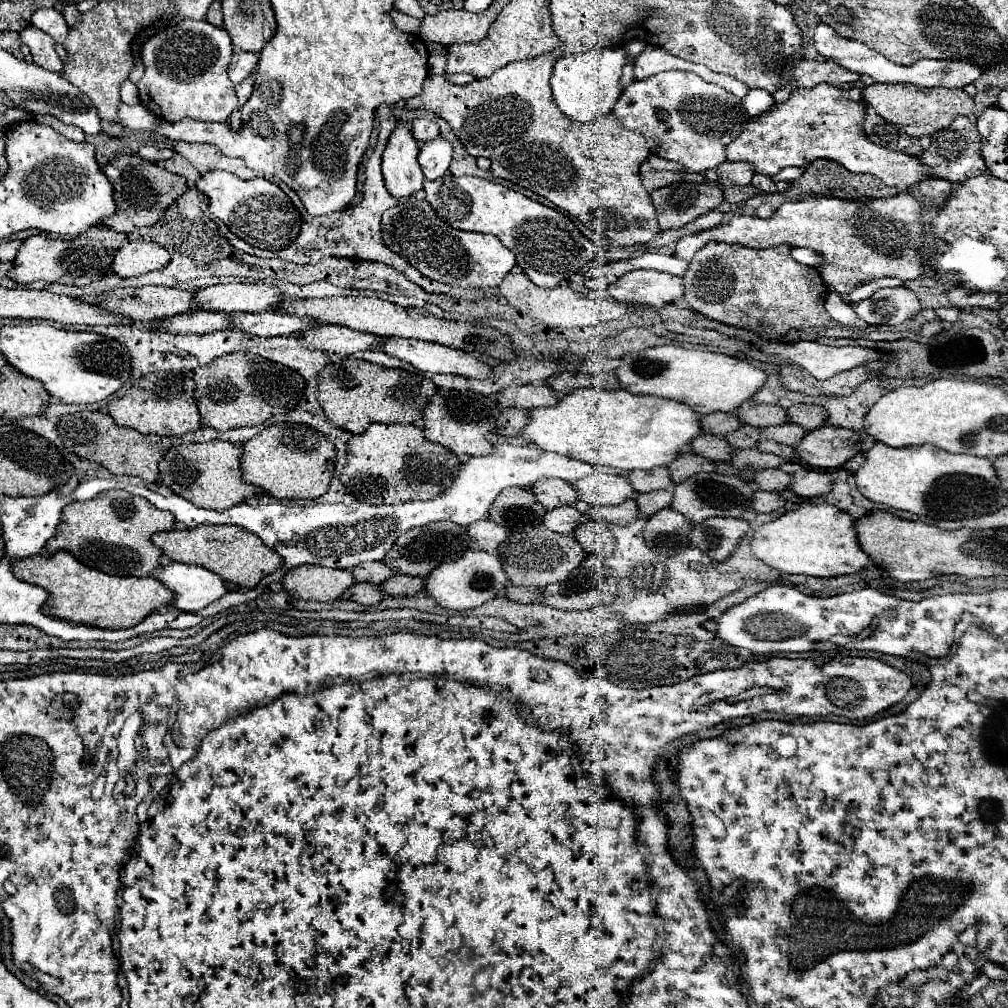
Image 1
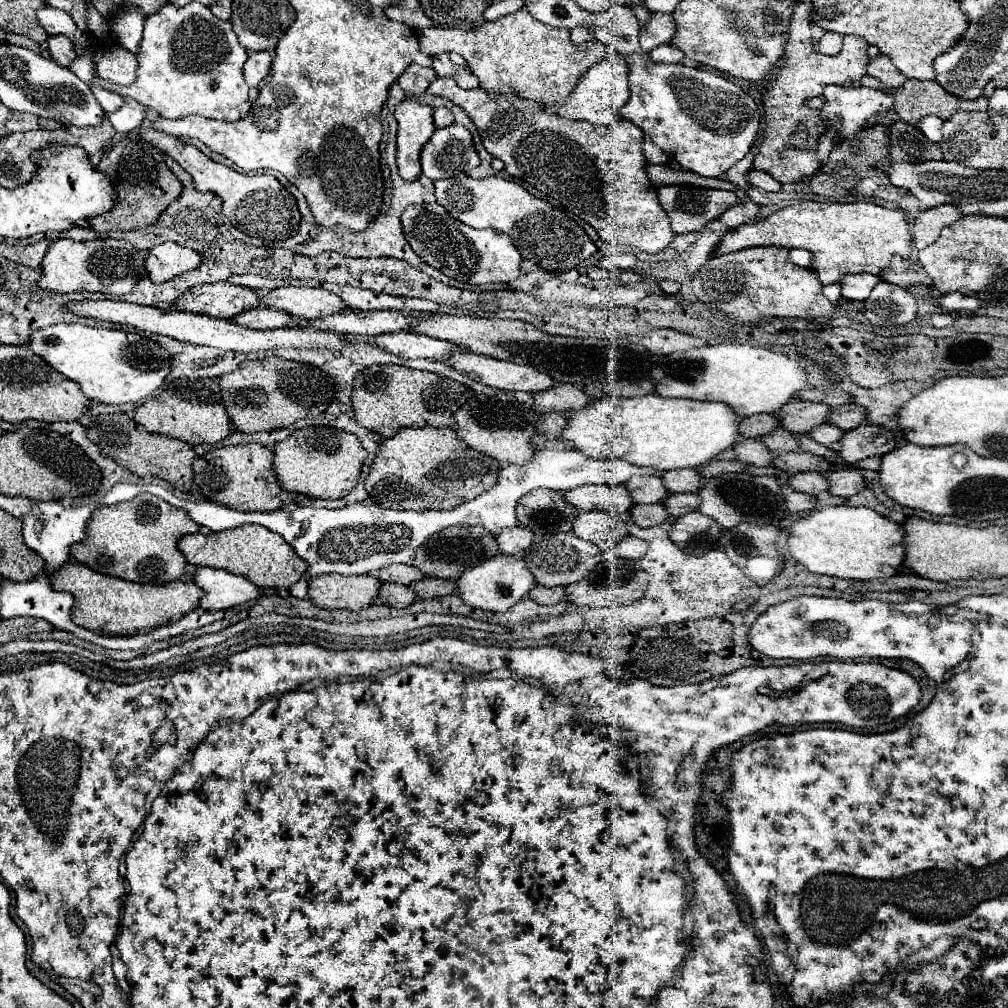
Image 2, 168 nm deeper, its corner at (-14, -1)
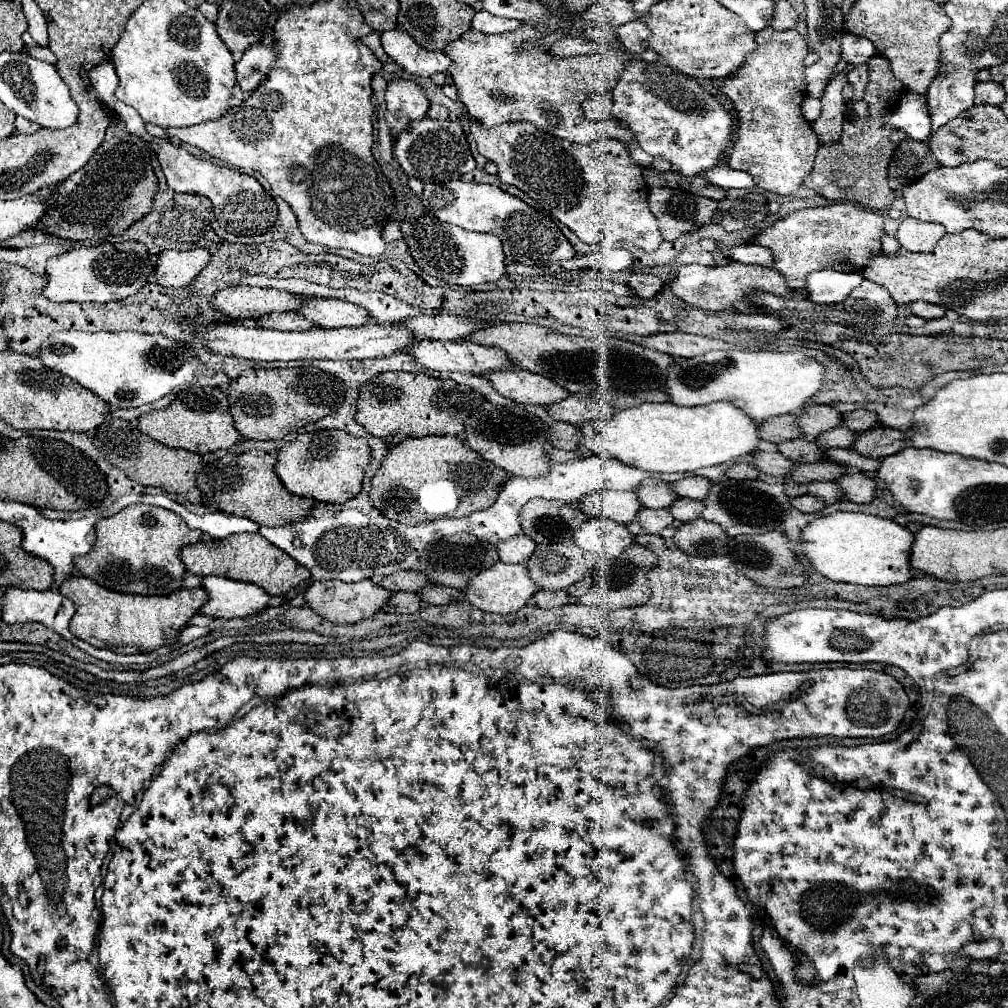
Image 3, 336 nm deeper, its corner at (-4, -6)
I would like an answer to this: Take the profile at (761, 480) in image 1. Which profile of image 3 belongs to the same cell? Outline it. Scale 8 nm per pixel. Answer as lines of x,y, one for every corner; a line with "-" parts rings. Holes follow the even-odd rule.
812,481
806,485
806,493
812,493
814,497
822,499
824,503
836,503
842,499
842,493
838,489
838,485
834,483
818,483
818,481

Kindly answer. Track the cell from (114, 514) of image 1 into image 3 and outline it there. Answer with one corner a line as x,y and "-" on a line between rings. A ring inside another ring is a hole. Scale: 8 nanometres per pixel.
134,503
112,517
96,523
96,541
88,555
74,559
74,569
94,579
98,585
136,595
168,595
182,587
186,573
180,561
180,549
184,545
200,541
202,533
188,529
188,525
174,511

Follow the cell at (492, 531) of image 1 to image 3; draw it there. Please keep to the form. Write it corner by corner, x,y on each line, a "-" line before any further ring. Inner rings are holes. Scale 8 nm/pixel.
516,535
516,537
500,541
496,545
502,563
526,563
530,553
534,551
534,547
536,547
536,543
530,541
530,537
526,537
526,535

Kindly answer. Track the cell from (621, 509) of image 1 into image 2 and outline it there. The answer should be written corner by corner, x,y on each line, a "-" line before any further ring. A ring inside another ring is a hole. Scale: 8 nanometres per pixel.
648,504
648,506
634,506
630,512
630,518
634,524
642,528
652,528
652,526
668,522
670,516
664,504

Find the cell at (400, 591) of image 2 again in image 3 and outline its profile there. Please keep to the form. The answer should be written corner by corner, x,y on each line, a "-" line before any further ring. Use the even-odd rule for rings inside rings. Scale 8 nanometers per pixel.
396,591
390,595
390,601
386,603
386,611
392,613
414,613
422,607
422,601
418,597
418,593
404,593
404,591

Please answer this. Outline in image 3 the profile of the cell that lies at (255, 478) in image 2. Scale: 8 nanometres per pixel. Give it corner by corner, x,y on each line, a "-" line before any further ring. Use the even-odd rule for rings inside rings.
246,451
240,455
228,453
224,459
216,459
204,471
200,471
196,483
200,493
216,503
218,509
224,513
260,521
260,525
270,527
304,519
306,513
314,507
314,499
290,495
276,477
274,463
276,457
266,451

